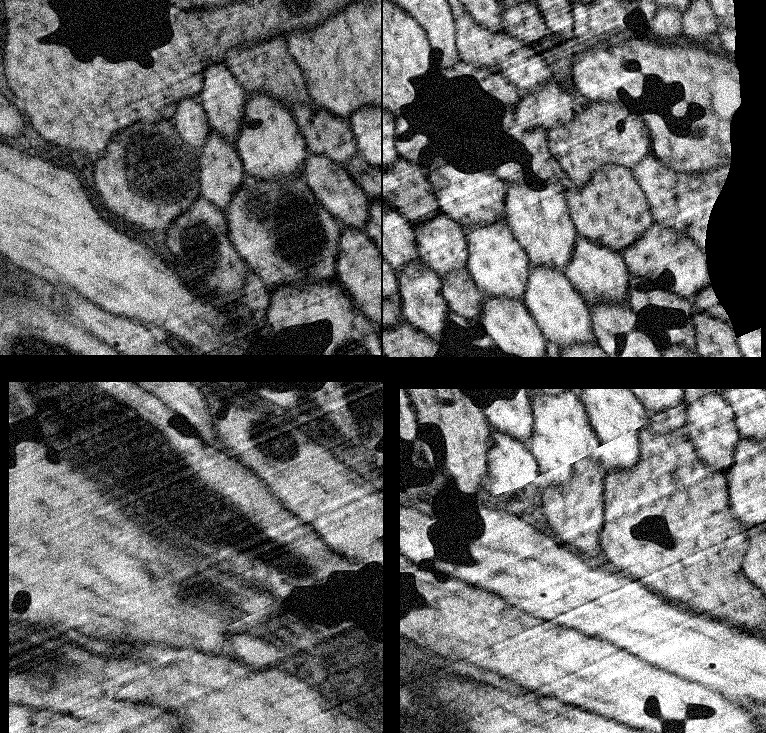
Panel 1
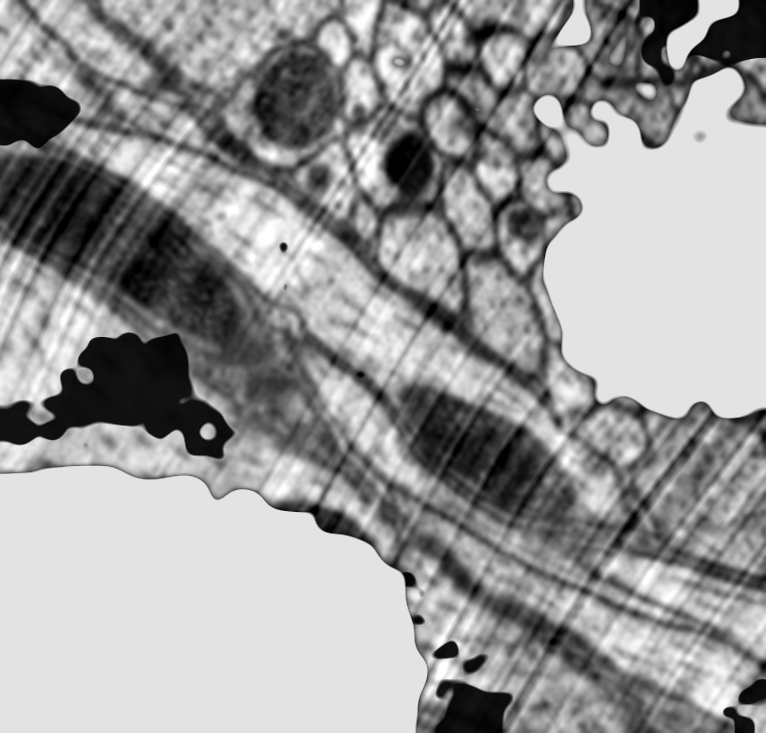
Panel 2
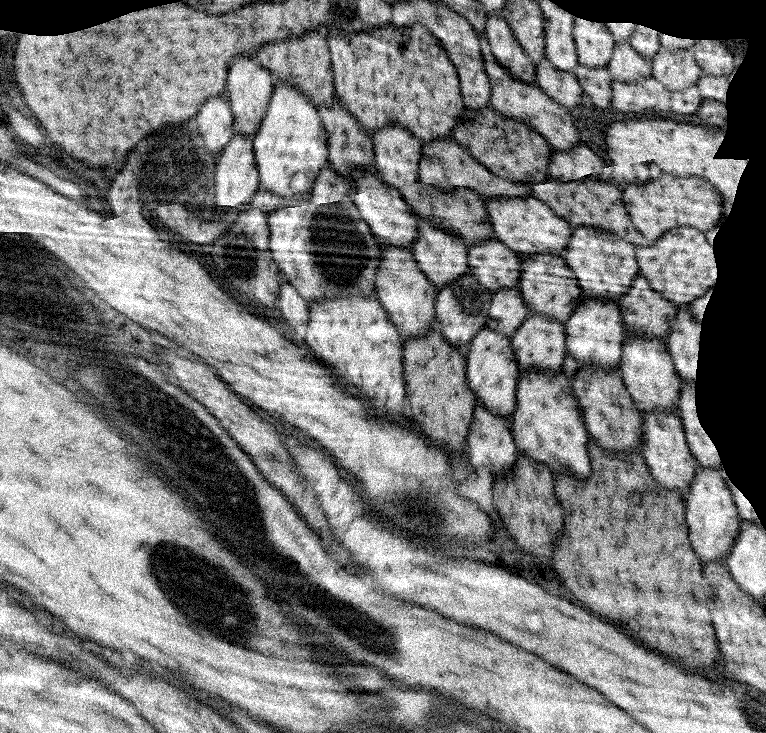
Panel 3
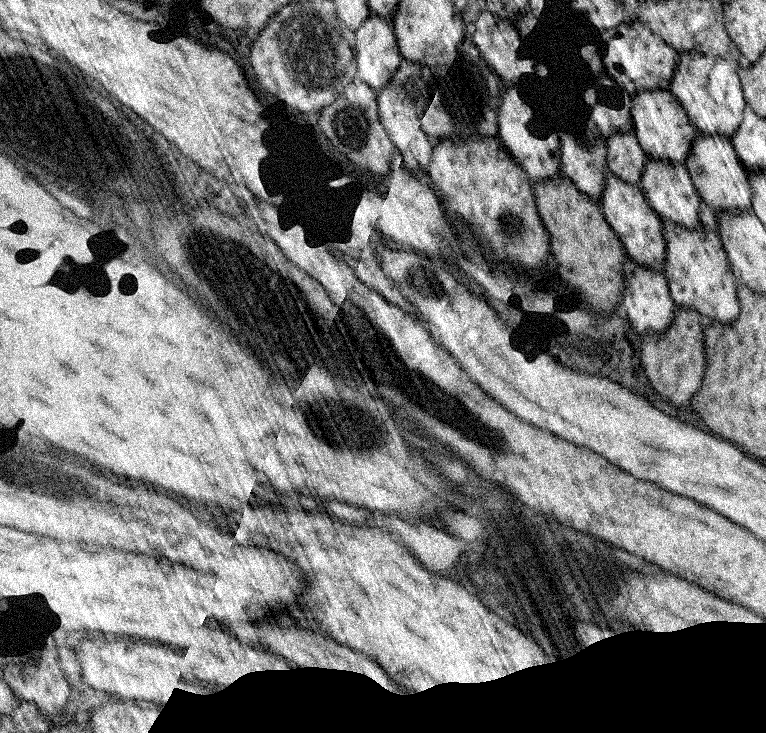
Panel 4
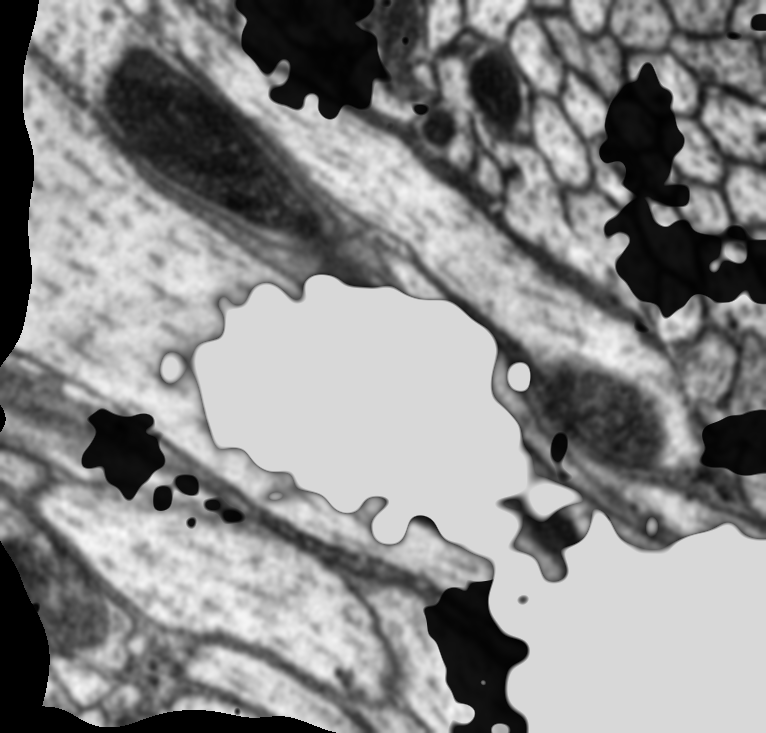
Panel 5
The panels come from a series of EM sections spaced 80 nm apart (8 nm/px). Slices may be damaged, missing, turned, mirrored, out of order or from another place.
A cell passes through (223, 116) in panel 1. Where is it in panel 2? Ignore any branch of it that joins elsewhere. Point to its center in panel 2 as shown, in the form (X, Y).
(363, 1)

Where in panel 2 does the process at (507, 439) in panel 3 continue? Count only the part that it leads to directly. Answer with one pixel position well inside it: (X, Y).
(569, 383)

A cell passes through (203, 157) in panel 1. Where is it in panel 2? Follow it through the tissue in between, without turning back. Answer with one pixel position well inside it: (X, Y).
(362, 95)

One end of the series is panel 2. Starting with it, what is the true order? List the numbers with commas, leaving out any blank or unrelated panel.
2, 5, 3, 4, 1

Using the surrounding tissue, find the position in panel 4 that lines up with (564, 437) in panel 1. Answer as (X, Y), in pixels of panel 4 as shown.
(703, 284)

